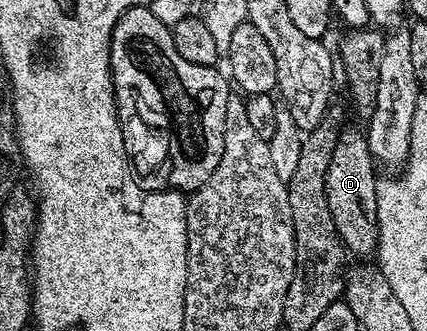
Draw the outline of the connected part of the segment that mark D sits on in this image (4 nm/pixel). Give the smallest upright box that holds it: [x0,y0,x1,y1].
[326,129,378,258]

